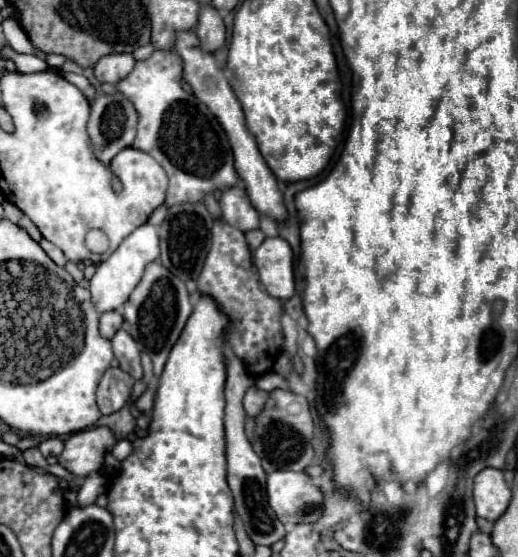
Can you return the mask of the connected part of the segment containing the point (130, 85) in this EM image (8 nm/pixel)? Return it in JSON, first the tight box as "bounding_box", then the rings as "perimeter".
{"bounding_box":[117,51,239,207],"perimeter":[[[153,51],[149,59],[137,61],[135,69],[117,83],[117,91],[123,93],[139,113],[133,147],[149,153],[169,177],[167,207],[203,203],[203,197],[215,189],[225,191],[239,183],[227,135],[207,105],[183,89],[183,61],[175,51]]]}

